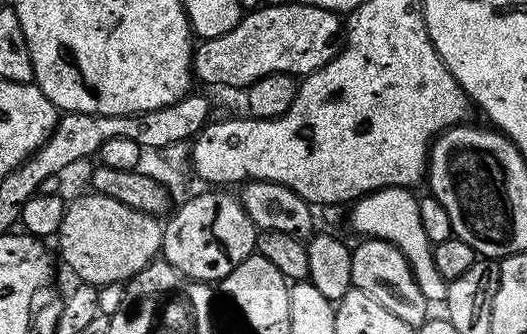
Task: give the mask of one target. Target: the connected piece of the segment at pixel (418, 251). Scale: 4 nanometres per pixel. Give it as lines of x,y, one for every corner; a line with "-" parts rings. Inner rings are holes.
386,187
384,190
376,190
372,194
364,195
353,202
348,213
348,223
360,233
359,236
386,240
399,248
404,253
413,276
416,277
416,283
427,301
436,301
442,305
446,301
448,281
440,273
440,269
436,269
433,244
428,241
424,225
421,224
419,198
412,194
414,193
409,188

